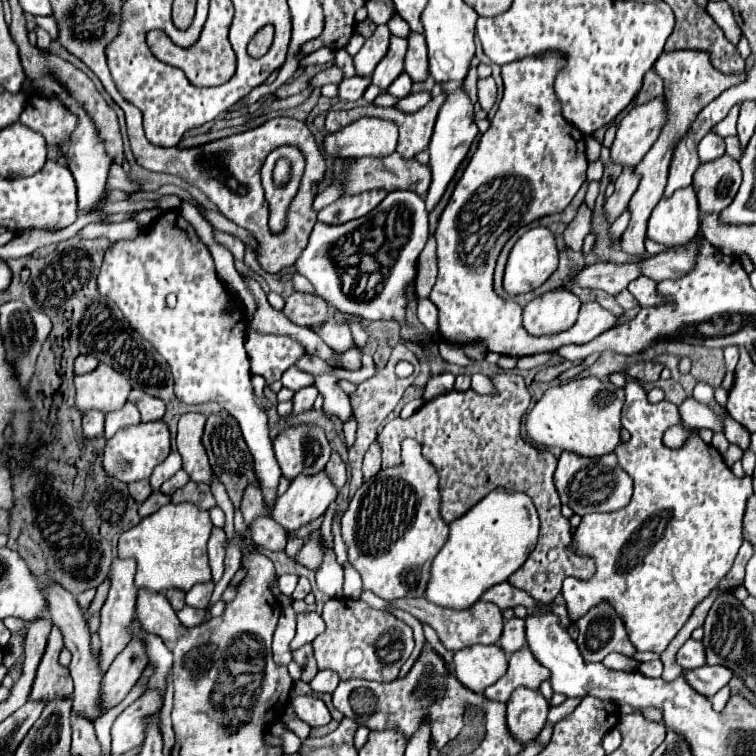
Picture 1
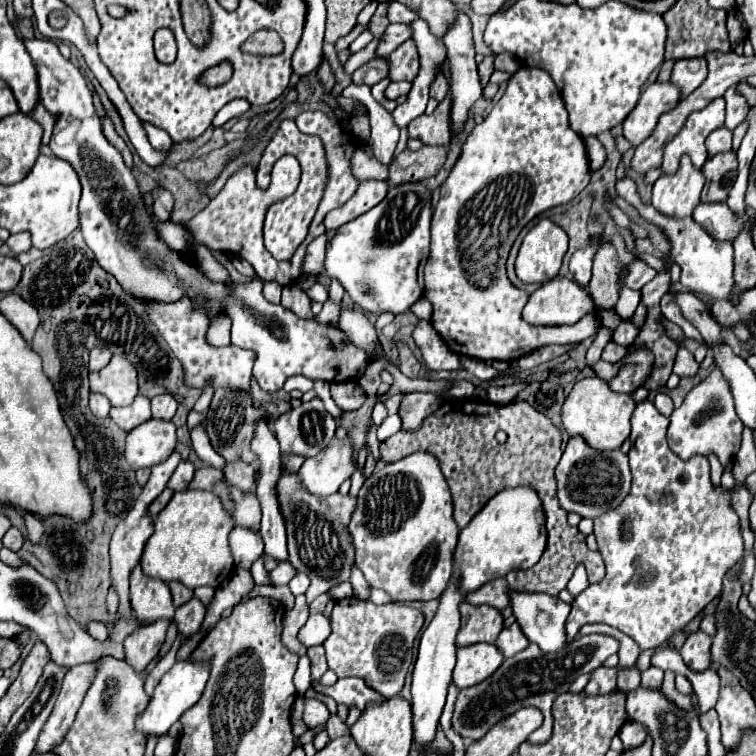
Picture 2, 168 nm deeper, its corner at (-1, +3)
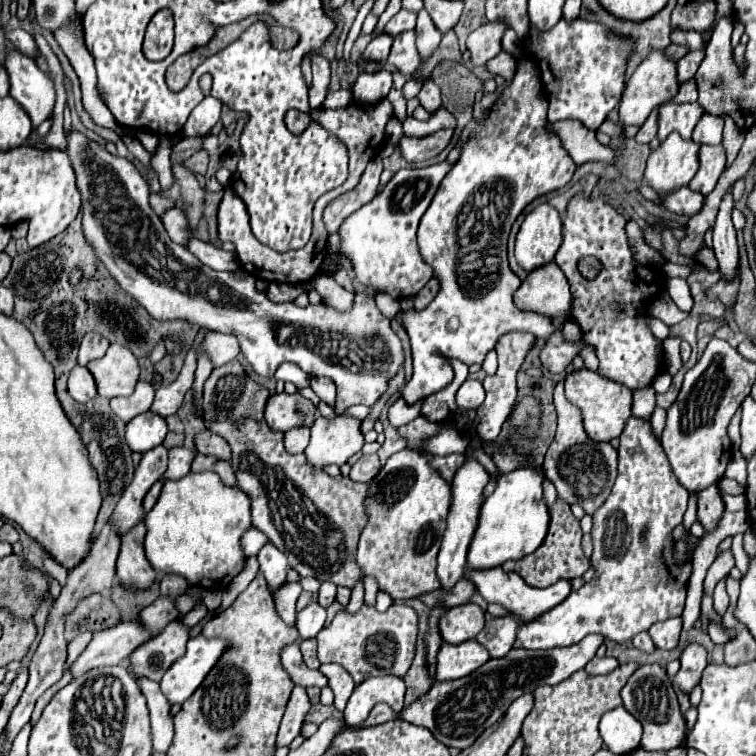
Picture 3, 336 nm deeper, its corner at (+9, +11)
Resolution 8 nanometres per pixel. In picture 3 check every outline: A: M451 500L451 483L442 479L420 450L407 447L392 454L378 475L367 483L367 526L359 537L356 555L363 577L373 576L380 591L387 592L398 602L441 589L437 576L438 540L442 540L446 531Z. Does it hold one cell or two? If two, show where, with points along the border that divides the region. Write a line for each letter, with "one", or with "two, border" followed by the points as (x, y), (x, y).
A: one

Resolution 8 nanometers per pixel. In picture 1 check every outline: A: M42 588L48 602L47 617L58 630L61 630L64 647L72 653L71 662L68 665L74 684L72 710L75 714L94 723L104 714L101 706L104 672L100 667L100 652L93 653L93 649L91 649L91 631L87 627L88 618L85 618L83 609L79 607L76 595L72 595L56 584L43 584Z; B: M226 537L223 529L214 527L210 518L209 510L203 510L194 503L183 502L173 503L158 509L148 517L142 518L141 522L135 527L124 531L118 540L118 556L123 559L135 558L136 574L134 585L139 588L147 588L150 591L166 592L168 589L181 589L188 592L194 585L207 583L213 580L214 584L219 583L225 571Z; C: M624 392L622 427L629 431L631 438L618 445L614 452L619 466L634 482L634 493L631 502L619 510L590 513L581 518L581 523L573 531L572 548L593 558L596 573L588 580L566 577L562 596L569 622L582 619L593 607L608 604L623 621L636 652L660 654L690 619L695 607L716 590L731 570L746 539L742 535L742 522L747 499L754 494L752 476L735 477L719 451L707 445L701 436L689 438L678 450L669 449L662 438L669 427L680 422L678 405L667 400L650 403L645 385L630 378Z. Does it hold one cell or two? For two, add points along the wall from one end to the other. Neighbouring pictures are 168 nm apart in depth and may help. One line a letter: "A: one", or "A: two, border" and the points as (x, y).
A: one
B: two, border (214, 527), (210, 532), (207, 542), (207, 559), (212, 579)
C: one

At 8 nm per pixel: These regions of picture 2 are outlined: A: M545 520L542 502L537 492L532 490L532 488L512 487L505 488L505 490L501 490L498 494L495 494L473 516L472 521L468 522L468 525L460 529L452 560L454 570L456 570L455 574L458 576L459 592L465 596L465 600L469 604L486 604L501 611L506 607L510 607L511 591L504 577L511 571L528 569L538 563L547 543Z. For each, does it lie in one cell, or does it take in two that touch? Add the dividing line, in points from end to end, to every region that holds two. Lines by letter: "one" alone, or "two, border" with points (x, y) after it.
A: two, border (503, 578), (492, 579), (465, 597)

